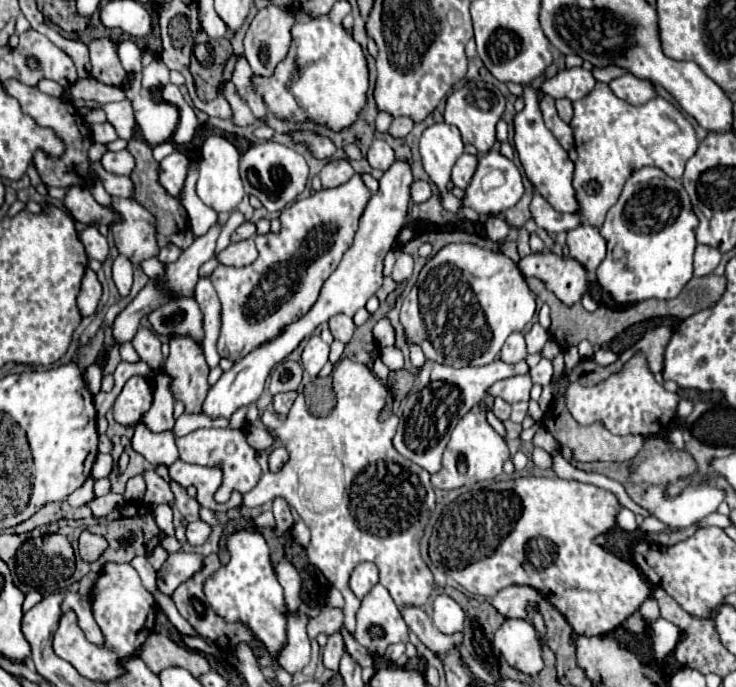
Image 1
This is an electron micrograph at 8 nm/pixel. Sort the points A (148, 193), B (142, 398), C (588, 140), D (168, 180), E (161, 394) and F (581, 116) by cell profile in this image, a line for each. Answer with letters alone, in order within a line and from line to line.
A
B
C F
D
E

